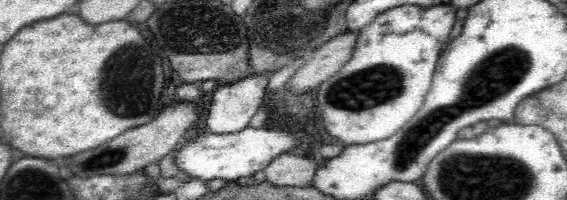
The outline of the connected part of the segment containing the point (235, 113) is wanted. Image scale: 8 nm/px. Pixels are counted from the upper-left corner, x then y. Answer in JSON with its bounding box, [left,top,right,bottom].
[207,73,273,135]

